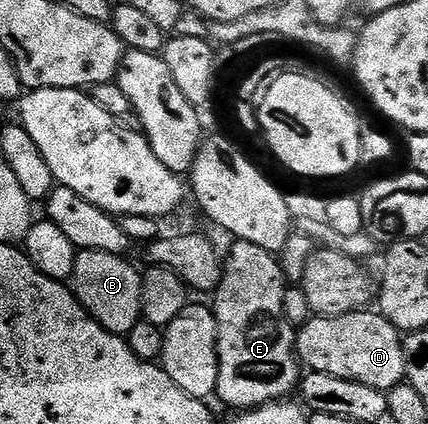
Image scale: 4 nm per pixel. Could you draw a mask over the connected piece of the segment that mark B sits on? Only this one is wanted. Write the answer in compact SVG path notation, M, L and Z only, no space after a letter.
M106 251L77 252L74 271L70 278L70 288L76 300L84 306L87 316L94 318L106 331L126 335L142 319L144 304L142 303L141 270L136 270L130 262L118 253Z

